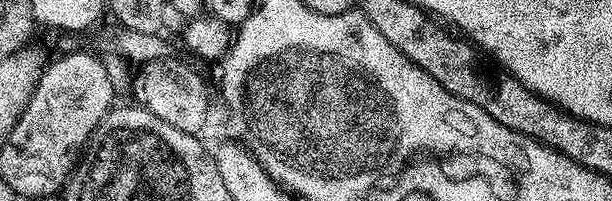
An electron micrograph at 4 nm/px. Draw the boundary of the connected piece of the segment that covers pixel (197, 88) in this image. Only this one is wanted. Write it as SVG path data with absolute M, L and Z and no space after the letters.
M174 57L141 63L139 70L142 71L134 78L133 101L150 110L152 116L160 116L164 124L172 124L172 128L180 128L180 132L197 135L210 114L210 94L206 91L205 80L188 63Z

